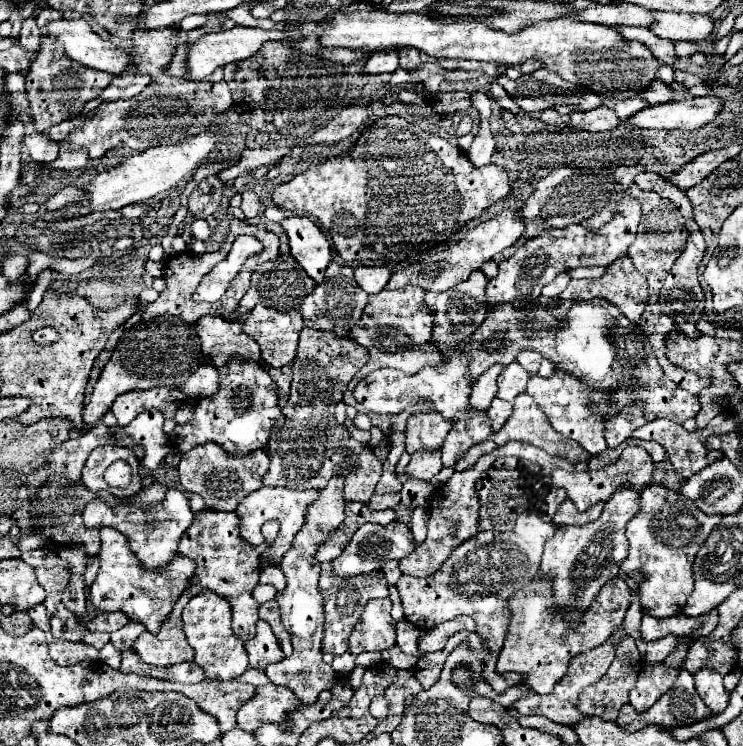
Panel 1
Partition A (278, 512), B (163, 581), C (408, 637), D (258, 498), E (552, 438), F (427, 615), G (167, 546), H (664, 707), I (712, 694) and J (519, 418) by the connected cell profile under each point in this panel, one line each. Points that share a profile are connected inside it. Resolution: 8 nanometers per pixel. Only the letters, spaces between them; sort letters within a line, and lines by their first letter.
A D
B
C
E J
F
G
H
I

